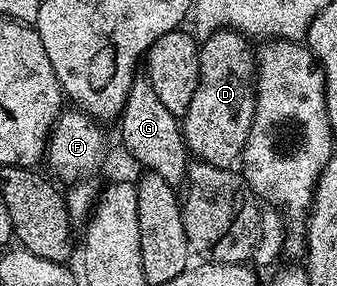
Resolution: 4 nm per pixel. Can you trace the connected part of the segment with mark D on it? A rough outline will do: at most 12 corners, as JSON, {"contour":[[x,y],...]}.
{"contour":[[224,27],[202,42],[181,119],[188,154],[242,158],[257,57]]}

